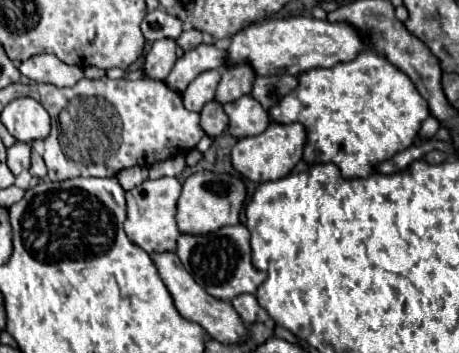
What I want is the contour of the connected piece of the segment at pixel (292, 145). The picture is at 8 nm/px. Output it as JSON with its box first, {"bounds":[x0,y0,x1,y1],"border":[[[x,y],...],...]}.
{"bounds":[231,123,307,181],"border":[[[271,123],[263,133],[253,137],[243,137],[235,143],[231,155],[233,155],[233,167],[245,175],[251,181],[275,181],[285,177],[303,157],[303,147],[307,141],[307,131],[301,123]]]}

